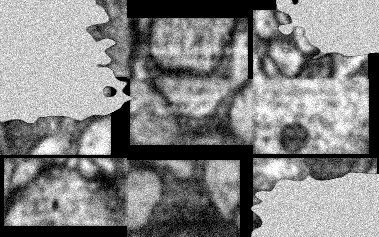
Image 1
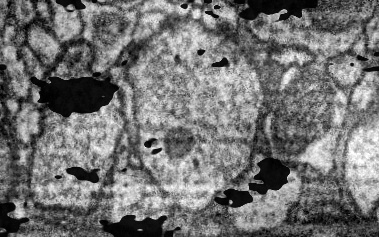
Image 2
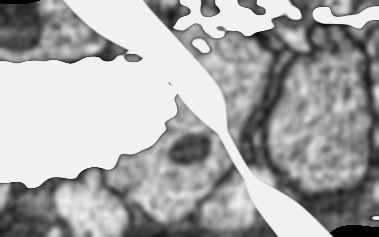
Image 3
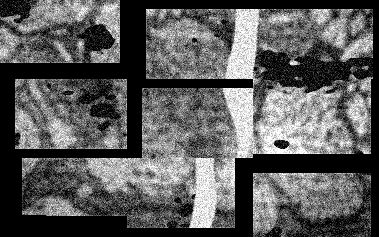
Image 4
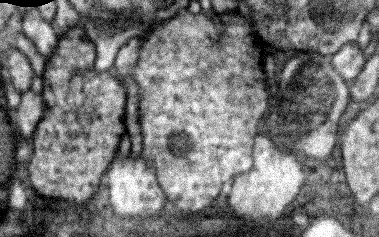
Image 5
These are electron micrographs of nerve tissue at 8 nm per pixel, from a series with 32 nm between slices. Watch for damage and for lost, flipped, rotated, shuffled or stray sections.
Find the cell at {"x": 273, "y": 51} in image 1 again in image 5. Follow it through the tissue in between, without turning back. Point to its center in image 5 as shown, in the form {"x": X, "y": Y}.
{"x": 35, "y": 26}

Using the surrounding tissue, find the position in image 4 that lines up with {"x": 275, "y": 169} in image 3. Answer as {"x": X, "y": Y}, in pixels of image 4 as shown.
{"x": 277, "y": 191}

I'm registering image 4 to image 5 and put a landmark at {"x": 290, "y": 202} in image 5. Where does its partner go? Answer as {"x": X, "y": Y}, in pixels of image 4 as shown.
{"x": 94, "y": 176}

